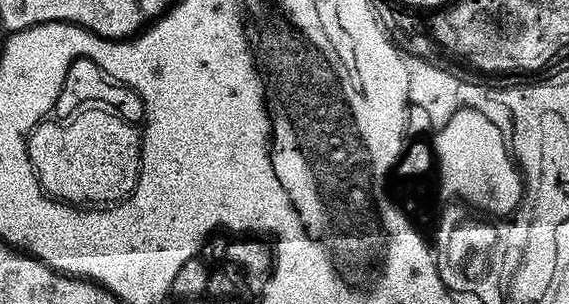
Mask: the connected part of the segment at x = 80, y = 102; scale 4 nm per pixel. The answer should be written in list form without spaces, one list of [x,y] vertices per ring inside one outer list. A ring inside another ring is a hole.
[[[89,58],[67,59],[69,73],[65,77],[65,85],[57,97],[54,107],[43,107],[43,115],[27,127],[27,135],[23,135],[23,155],[27,155],[27,167],[31,167],[31,175],[35,175],[35,187],[39,187],[39,195],[43,199],[59,199],[73,207],[98,209],[114,203],[132,202],[133,189],[139,187],[139,151],[147,143],[147,127],[139,125],[139,117],[143,115],[141,107],[133,97],[127,97],[127,87],[115,85],[115,73],[99,71],[97,65]],[[85,109],[103,111],[123,125],[131,127],[133,133],[119,133],[117,137],[83,137],[85,149],[79,151],[77,159],[35,159],[31,155],[31,139],[35,137],[39,123],[59,125],[71,119],[73,113],[85,113]]]

